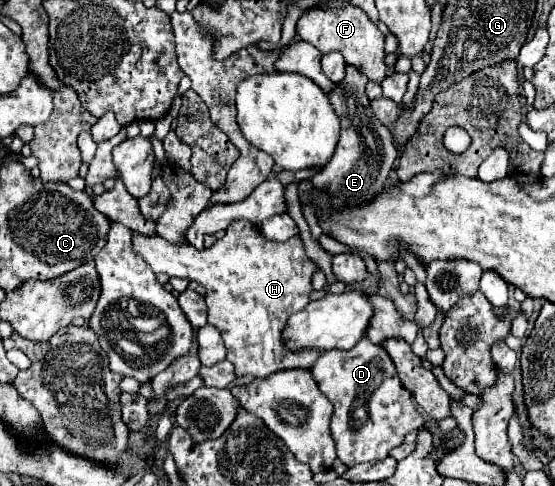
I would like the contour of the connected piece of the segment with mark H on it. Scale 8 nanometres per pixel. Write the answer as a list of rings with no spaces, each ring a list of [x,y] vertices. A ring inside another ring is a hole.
[[[233,220],[225,236],[205,250],[171,244],[161,236],[143,236],[137,232],[133,232],[133,248],[155,274],[165,272],[167,276],[197,280],[207,288],[209,322],[221,330],[227,360],[235,366],[237,376],[251,374],[265,378],[271,372],[289,368],[309,370],[313,360],[321,356],[321,352],[283,352],[283,344],[279,344],[283,320],[309,304],[313,290],[311,274],[317,270],[305,256],[299,236],[287,242],[273,242],[249,220]]]

